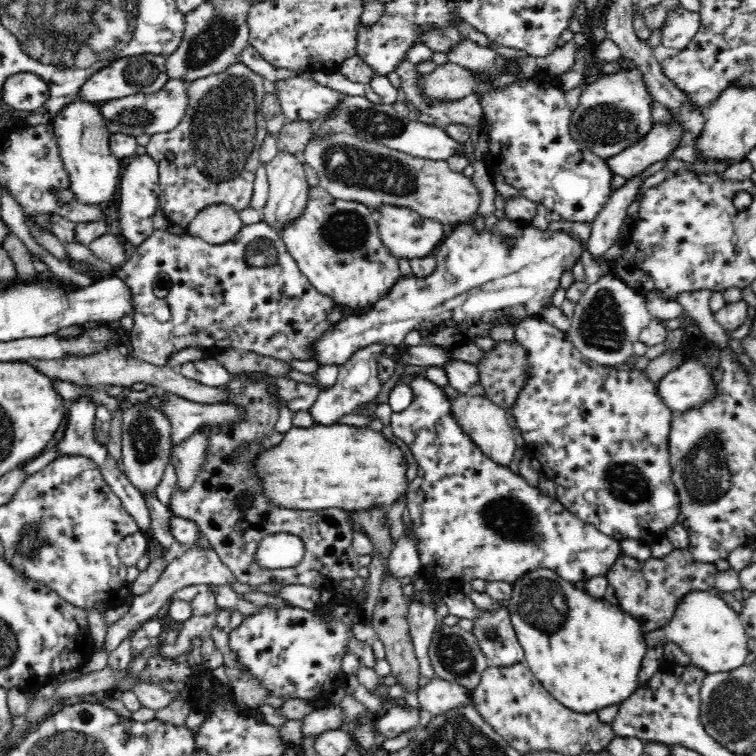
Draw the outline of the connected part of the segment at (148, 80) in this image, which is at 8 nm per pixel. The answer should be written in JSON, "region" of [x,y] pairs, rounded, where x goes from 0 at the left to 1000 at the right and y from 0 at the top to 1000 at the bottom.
{"region":[[[185,71],[153,78],[143,87],[119,99],[108,111],[94,135],[139,136],[144,132],[164,130],[180,123],[204,123],[214,118],[224,101],[218,89],[221,81],[212,71]]]}

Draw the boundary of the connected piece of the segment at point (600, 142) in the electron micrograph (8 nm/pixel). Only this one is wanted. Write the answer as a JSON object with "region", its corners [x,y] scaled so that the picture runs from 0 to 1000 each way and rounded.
{"region":[[[837,87],[833,95],[787,101],[770,120],[762,143],[757,144],[753,176],[759,188],[800,212],[844,188],[864,171],[860,128],[848,98]]]}

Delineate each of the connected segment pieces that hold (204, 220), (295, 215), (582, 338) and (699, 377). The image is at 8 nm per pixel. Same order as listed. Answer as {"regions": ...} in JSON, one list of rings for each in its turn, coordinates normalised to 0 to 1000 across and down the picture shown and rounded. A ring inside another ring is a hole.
{"regions":[[[[282,270],[259,283],[246,304],[249,310],[267,315],[278,324],[291,324],[308,317],[320,299],[310,274]]],[[[368,201],[349,221],[354,237],[354,262],[343,276],[344,294],[352,295],[357,303],[362,303],[372,312],[373,307],[378,306],[394,288],[399,288],[399,283],[405,280],[411,247],[402,233],[398,208],[393,205]]],[[[810,362],[794,365],[788,373],[780,376],[771,392],[761,402],[759,415],[749,443],[762,456],[762,460],[782,479],[795,484],[817,485],[836,476],[841,470],[836,455],[845,450],[853,431],[864,422],[857,411],[856,394],[836,385],[821,369]]],[[[919,472],[876,500],[870,520],[889,545],[906,546],[942,532],[950,524],[950,512],[940,491]]]]}

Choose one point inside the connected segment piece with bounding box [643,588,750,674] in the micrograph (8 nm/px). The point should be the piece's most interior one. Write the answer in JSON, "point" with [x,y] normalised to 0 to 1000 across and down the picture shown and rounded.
{"point":[933,829]}

